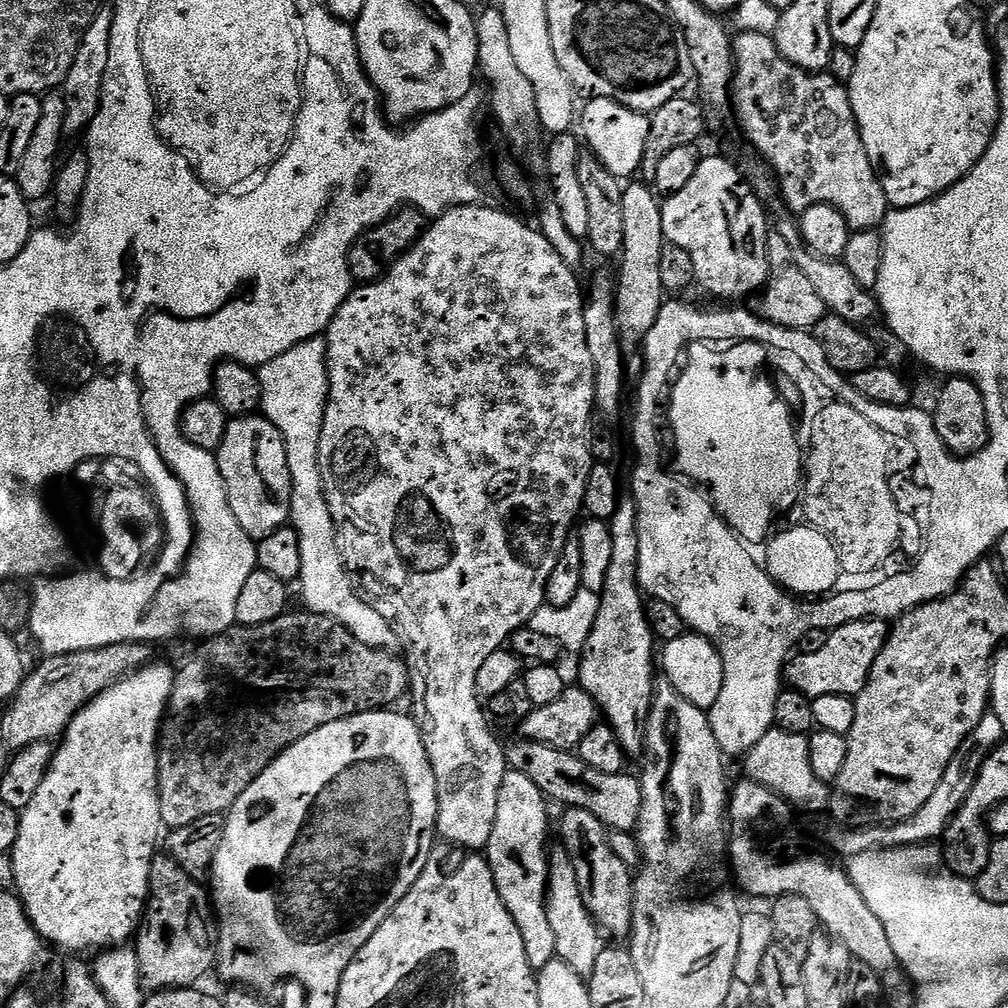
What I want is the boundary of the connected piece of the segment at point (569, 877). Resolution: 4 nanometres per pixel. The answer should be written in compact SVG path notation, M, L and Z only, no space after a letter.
M556 846L548 853L548 905L546 918L554 934L554 950L556 959L566 962L574 974L587 978L594 970L594 962L598 962L598 954L602 947L601 929L593 920L590 910L582 898L582 886L578 886L578 874L574 870L574 862L570 862L570 854L562 846Z

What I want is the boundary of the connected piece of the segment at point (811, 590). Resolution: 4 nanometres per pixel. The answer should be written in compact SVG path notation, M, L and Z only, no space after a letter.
M803 527L788 528L785 532L780 533L777 531L767 541L768 564L766 560L766 571L781 588L789 593L800 598L813 598L817 589L832 586L832 580L835 580L836 577L836 564L840 559L840 553L829 536L822 534L817 528Z

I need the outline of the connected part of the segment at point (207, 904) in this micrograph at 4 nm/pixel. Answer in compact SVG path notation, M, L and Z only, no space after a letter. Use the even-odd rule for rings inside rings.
M157 854L150 862L148 902L144 919L134 937L140 971L140 987L145 993L165 988L191 988L213 971L218 947L218 916L210 892L201 881L190 878L178 862L167 854Z

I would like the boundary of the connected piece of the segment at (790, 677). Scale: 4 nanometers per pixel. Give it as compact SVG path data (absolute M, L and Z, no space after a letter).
M859 620L843 624L841 628L834 628L828 632L828 641L822 650L815 654L800 652L793 655L786 665L787 687L812 697L813 700L822 698L823 695L844 695L854 698L865 686L870 678L870 672L878 654L882 654L882 646L886 646L890 624L887 620Z

